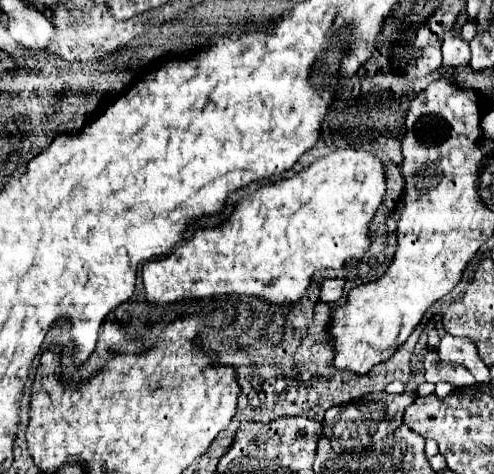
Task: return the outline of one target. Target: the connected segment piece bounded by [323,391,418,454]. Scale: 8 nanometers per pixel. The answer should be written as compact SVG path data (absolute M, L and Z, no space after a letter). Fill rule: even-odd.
M416 391L403 392L401 394L388 394L386 392L378 392L376 394L370 393L367 396L361 396L357 400L351 400L347 404L329 408L325 412L325 420L323 420L323 430L329 436L331 448L337 454L343 452L361 452L361 440L365 444L365 448L371 448L377 440L381 440L383 436L393 432L395 428L399 428L401 424L395 424L393 420L401 420L401 414L409 404L417 398ZM381 404L386 407L386 414L381 414ZM347 430L349 432L347 432Z

